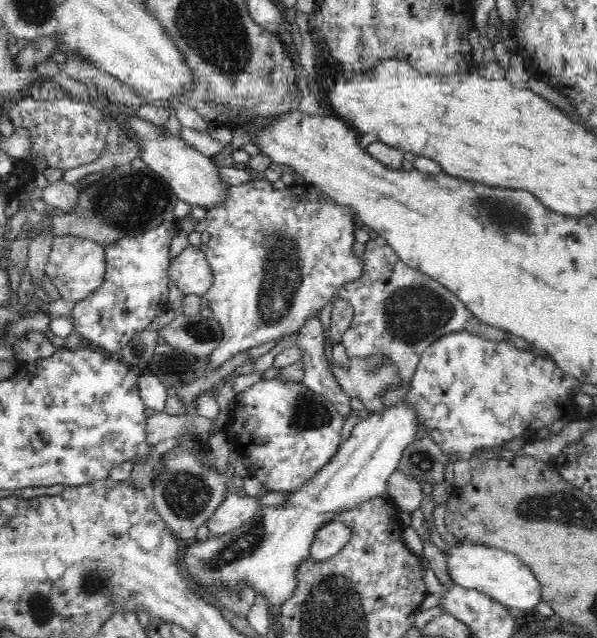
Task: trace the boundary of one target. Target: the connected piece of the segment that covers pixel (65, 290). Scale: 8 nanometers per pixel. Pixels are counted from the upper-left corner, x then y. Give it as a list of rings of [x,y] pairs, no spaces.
[[[59,235],[53,242],[46,265],[46,272],[53,279],[61,298],[69,302],[85,299],[97,289],[104,279],[105,248],[81,235]]]

